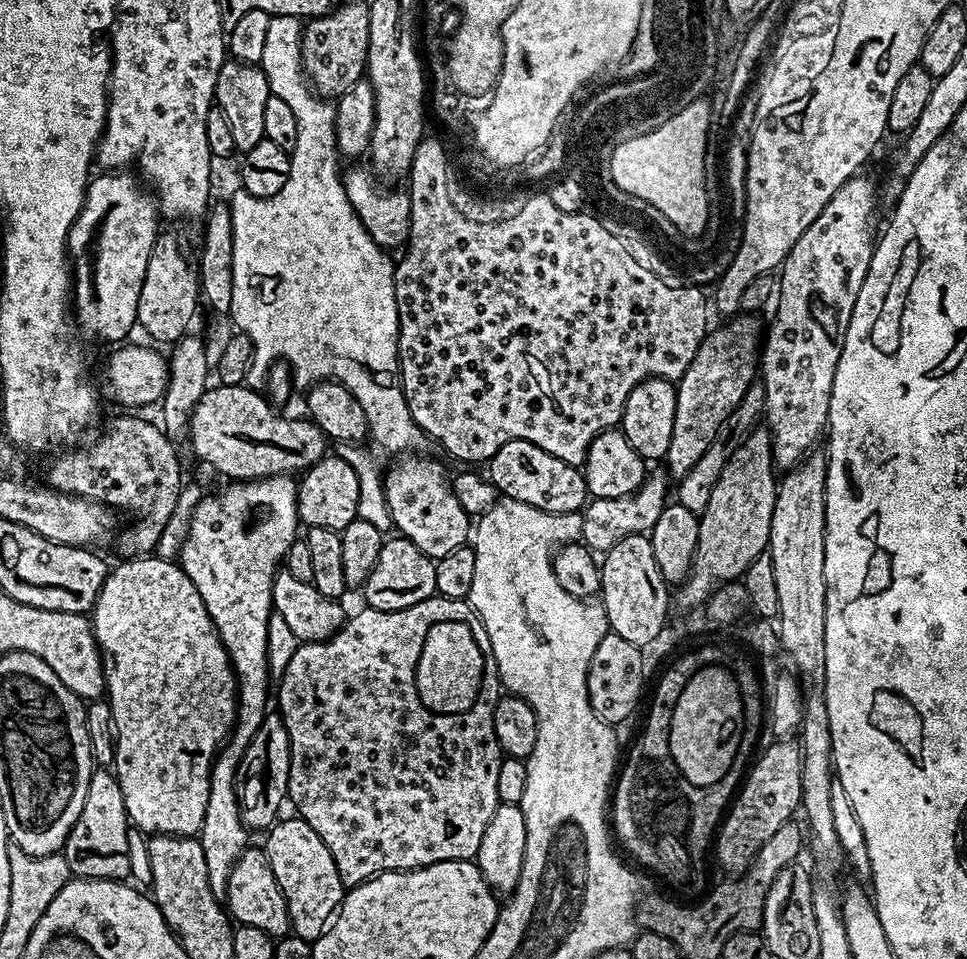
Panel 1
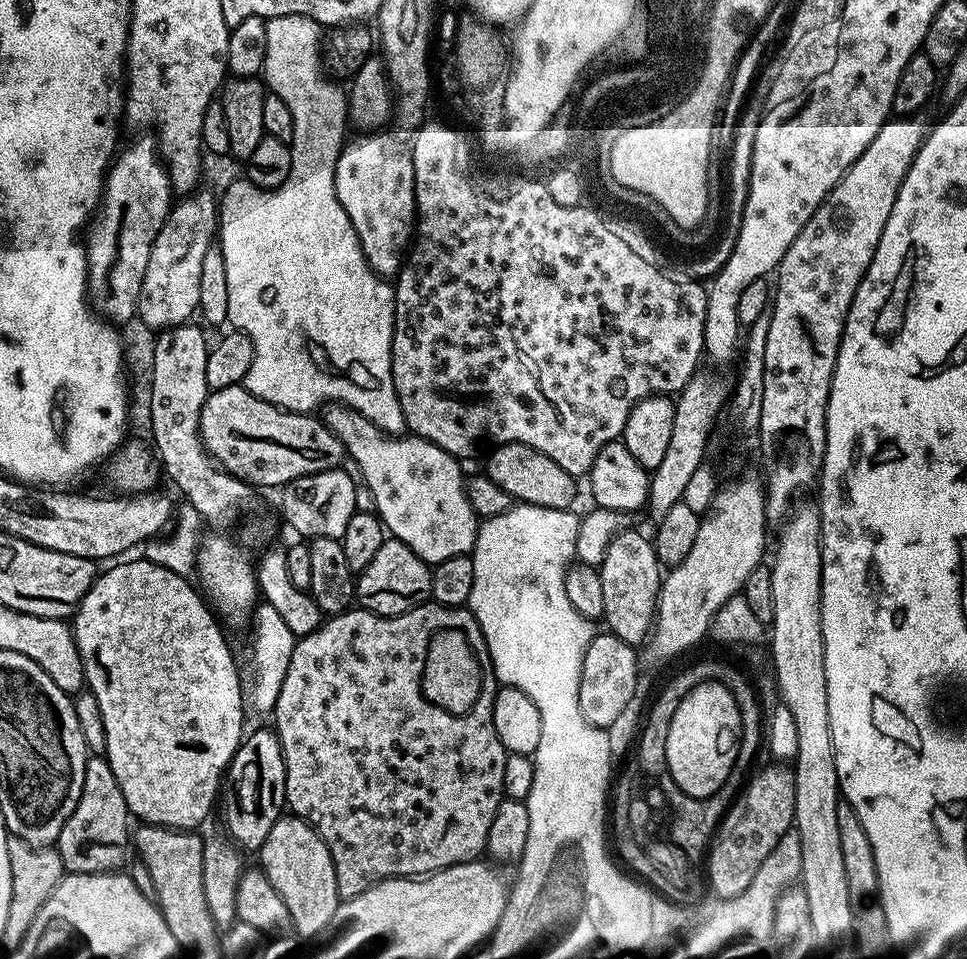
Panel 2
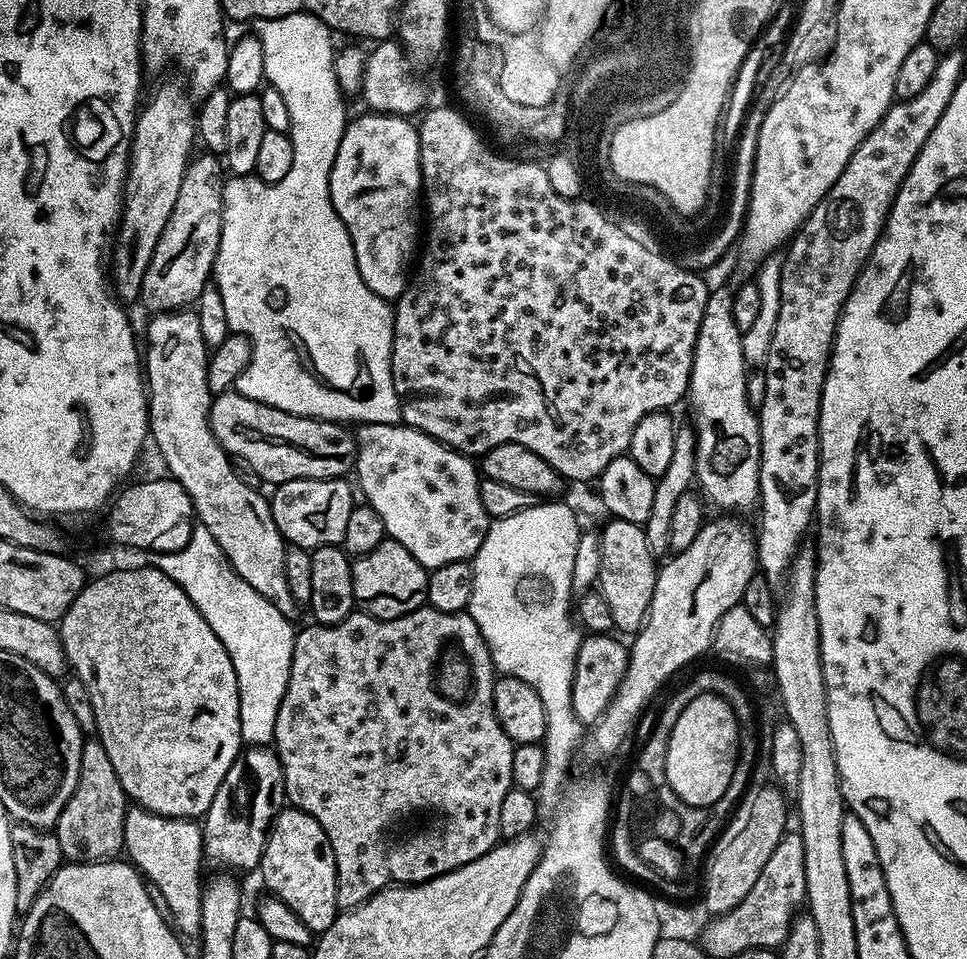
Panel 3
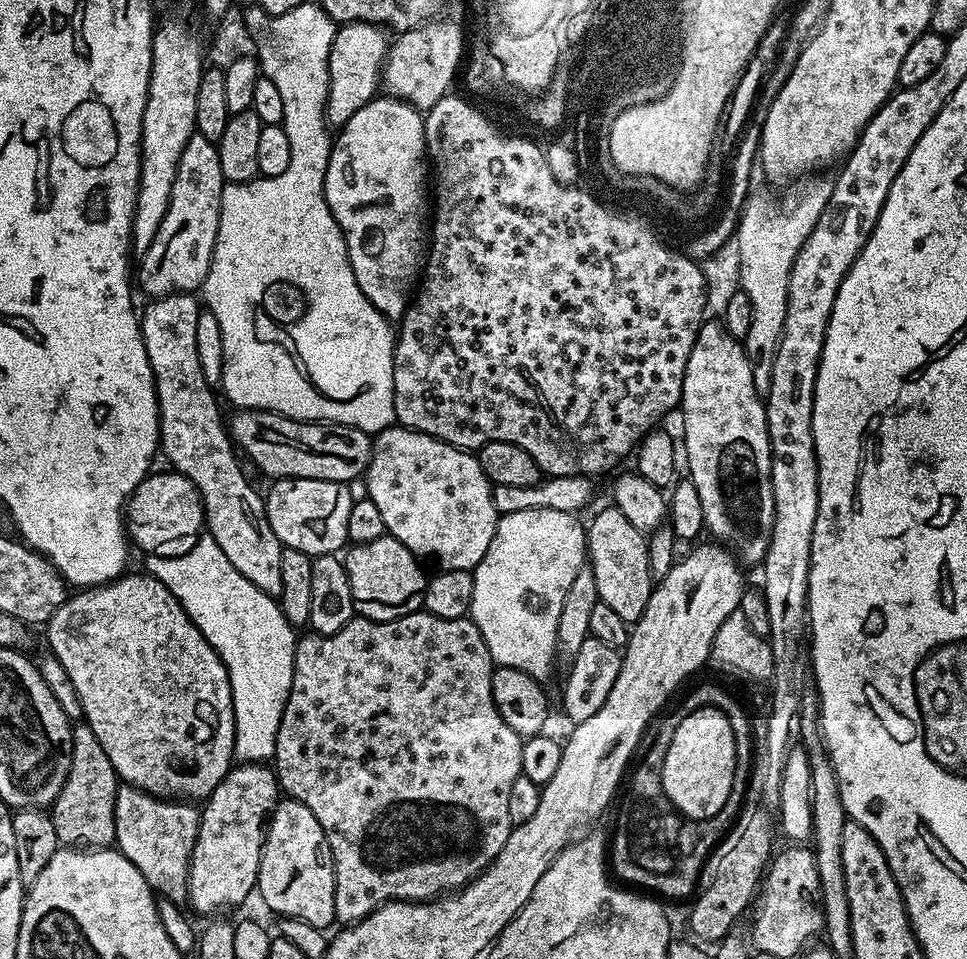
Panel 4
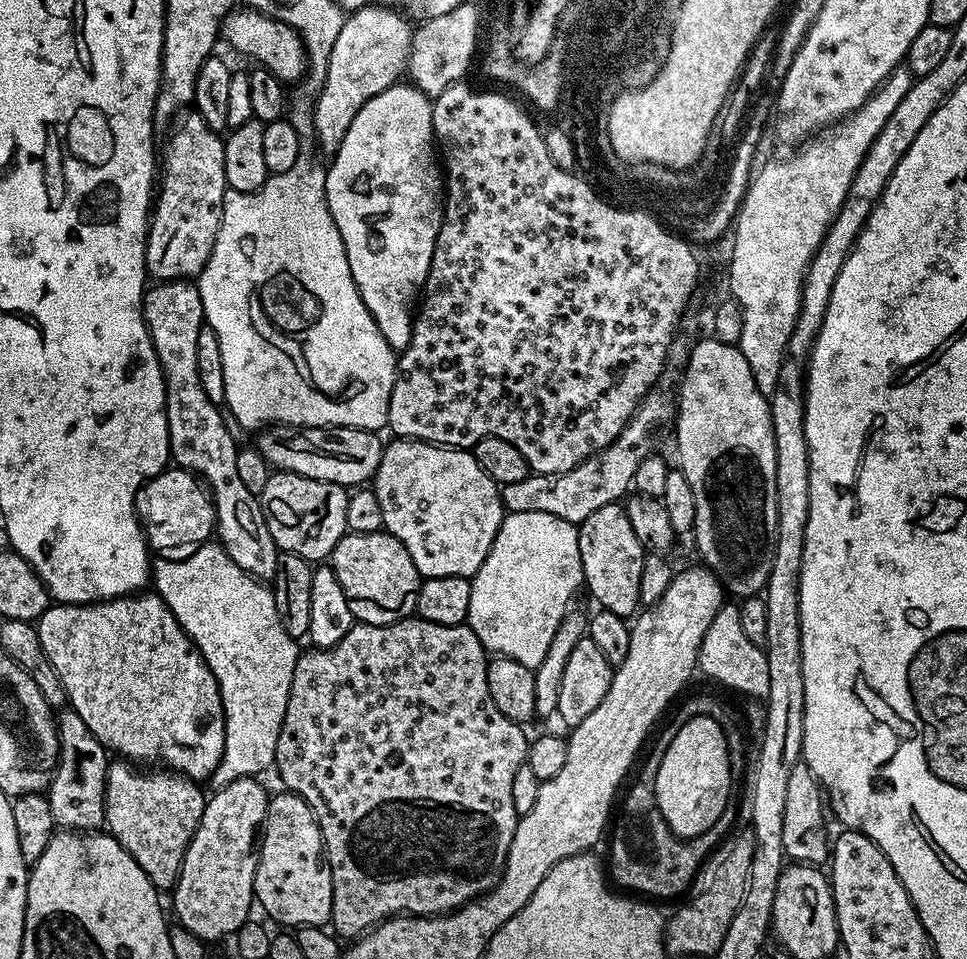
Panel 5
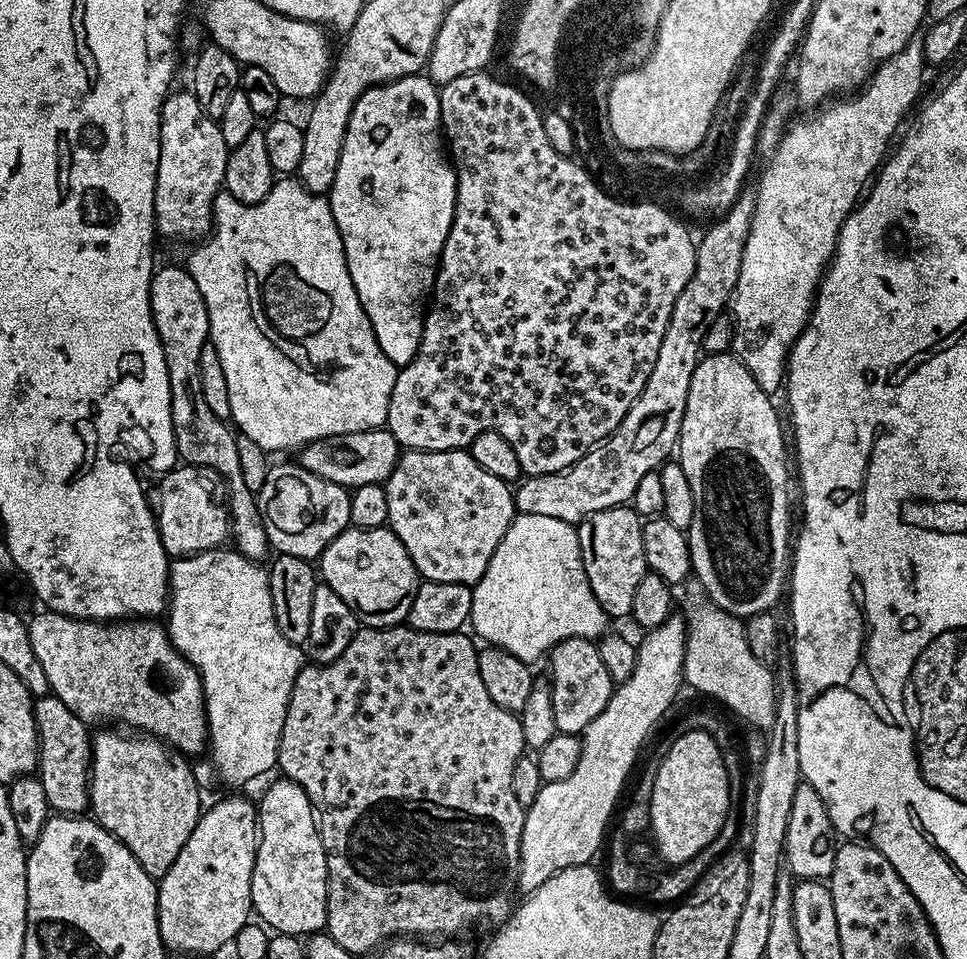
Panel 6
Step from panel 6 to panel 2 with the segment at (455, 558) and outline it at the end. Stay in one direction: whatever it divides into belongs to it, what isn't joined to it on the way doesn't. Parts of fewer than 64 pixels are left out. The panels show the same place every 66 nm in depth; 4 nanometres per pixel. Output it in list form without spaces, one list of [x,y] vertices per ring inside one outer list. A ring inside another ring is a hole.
[[[328,402],[323,405],[322,408],[322,419],[324,425],[328,427],[333,434],[339,438],[339,440],[344,444],[347,455],[350,457],[350,460],[353,460],[354,463],[360,467],[360,476],[359,479],[362,481],[364,479],[364,484],[366,487],[367,495],[372,498],[372,507],[377,516],[380,517],[381,522],[383,522],[385,529],[395,539],[400,540],[406,546],[410,546],[410,550],[414,550],[414,554],[418,554],[418,558],[422,558],[425,562],[428,563],[429,566],[435,566],[441,564],[442,562],[446,562],[446,558],[454,558],[455,556],[467,556],[471,553],[472,548],[476,544],[476,534],[478,531],[478,517],[474,509],[472,509],[472,503],[470,502],[470,498],[468,497],[468,490],[466,487],[465,477],[462,475],[459,476],[456,473],[456,468],[452,464],[436,464],[432,468],[432,473],[429,476],[408,476],[408,468],[404,464],[400,464],[396,469],[392,472],[392,456],[437,456],[441,455],[440,447],[436,445],[434,442],[430,442],[429,440],[424,439],[423,436],[417,436],[415,434],[389,434],[380,429],[378,425],[374,422],[370,422],[370,418],[366,418],[363,414],[361,414],[358,410],[354,410],[349,404],[338,404],[335,402]]]

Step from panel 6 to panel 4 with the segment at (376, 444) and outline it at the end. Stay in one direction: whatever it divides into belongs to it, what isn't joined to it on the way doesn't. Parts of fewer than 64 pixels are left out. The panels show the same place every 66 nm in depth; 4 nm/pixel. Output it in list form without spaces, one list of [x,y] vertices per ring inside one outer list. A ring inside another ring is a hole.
[[[240,410],[235,415],[232,424],[230,420],[231,439],[241,453],[244,451],[271,478],[310,478],[342,484],[359,476],[361,479],[367,473],[374,440],[354,426],[292,420],[276,412],[259,410]]]

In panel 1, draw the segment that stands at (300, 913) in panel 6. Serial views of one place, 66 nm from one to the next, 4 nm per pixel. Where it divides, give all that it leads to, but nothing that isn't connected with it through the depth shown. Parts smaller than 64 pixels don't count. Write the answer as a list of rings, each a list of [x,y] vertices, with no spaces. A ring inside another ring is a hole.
[[[281,819],[267,829],[268,841],[262,844],[262,851],[268,856],[270,870],[274,870],[274,878],[284,895],[291,931],[306,941],[314,942],[333,919],[344,898],[346,885],[340,881],[338,866],[334,866],[326,842],[310,830],[305,820],[291,819]]]

